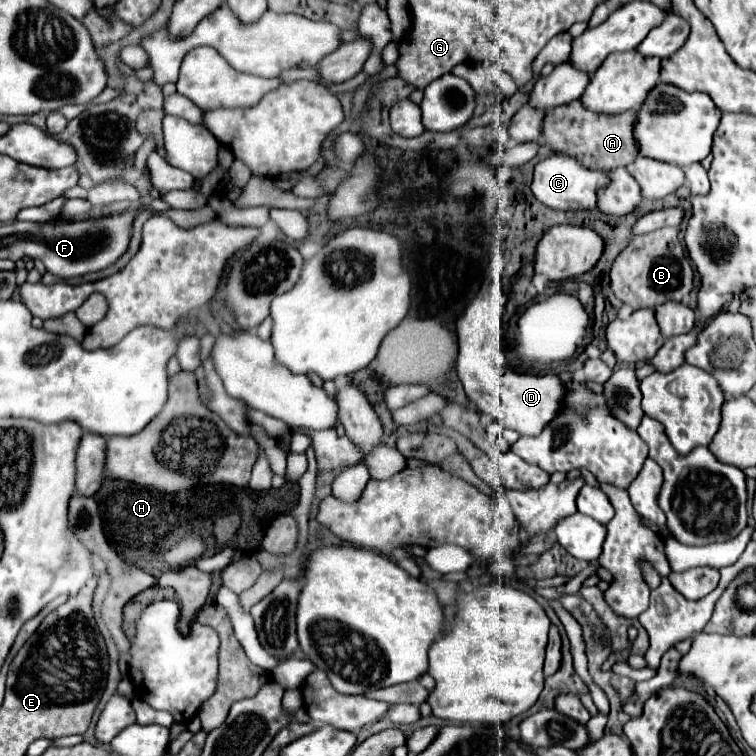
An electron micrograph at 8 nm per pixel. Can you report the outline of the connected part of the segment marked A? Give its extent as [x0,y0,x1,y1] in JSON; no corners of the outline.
[543,100,637,170]

